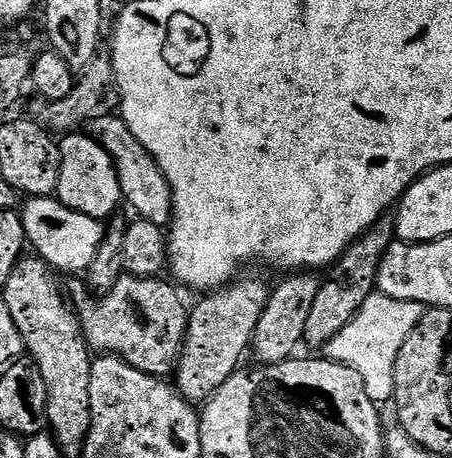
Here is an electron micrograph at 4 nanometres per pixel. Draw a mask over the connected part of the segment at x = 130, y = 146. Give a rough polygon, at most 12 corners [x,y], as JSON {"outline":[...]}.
{"outline":[[114,113],[88,134],[107,149],[133,215],[170,226],[173,190]]}

